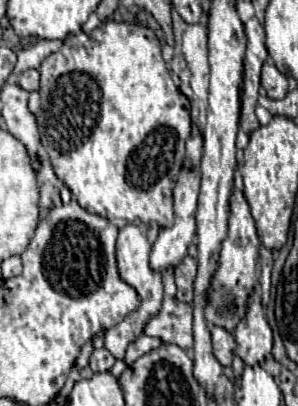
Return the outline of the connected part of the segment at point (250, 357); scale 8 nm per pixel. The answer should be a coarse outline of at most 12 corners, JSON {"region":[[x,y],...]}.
{"region":[[254,292],[236,328],[236,354],[246,366],[266,360],[272,330]]}

